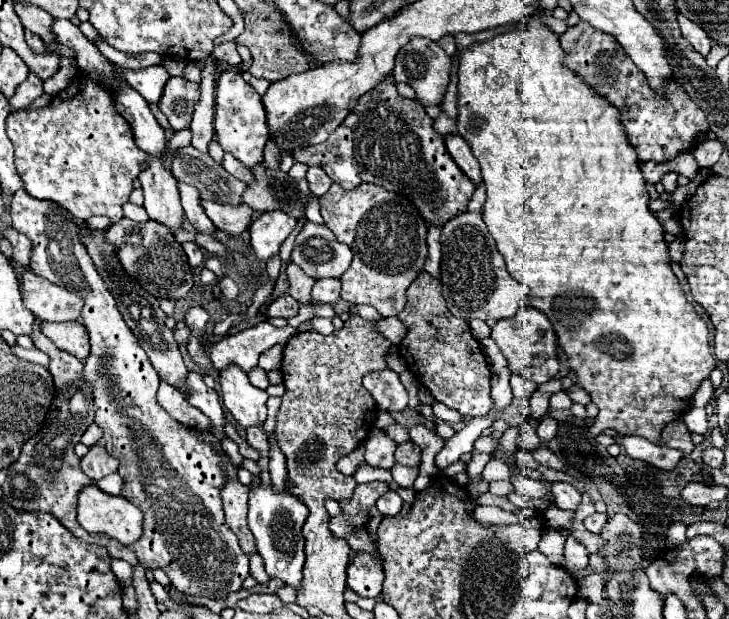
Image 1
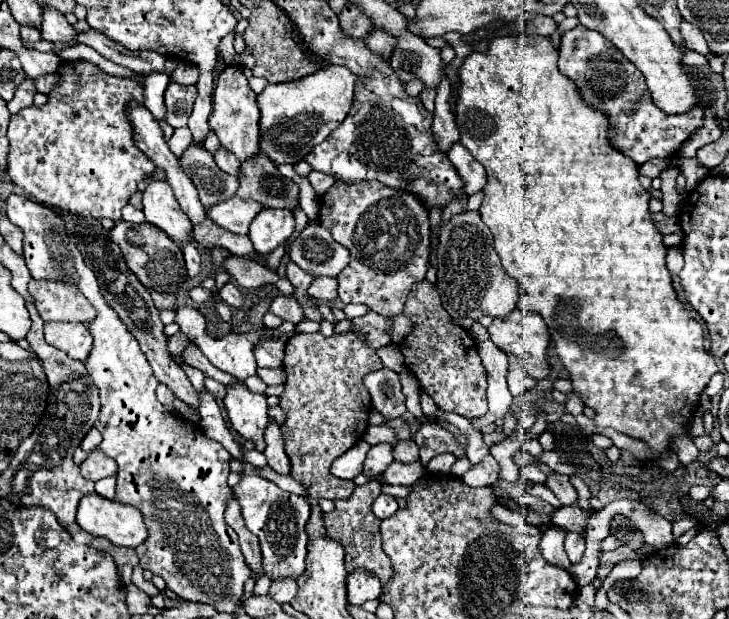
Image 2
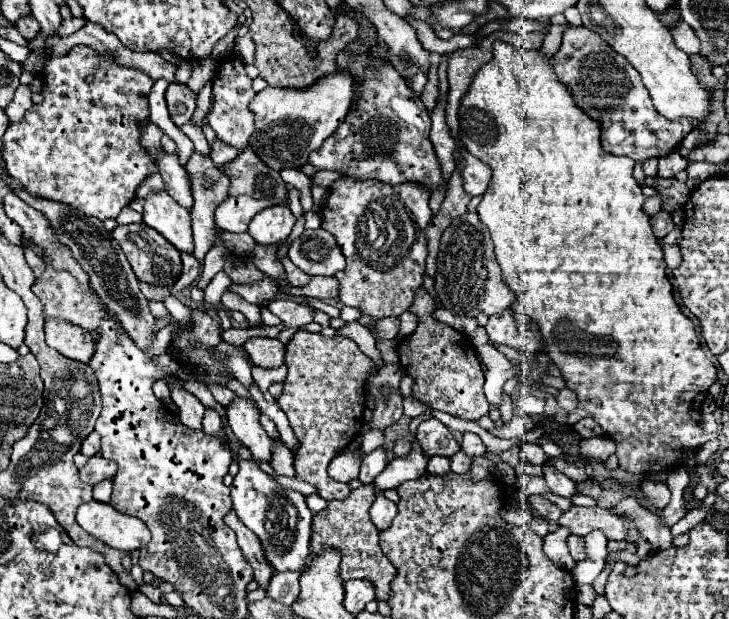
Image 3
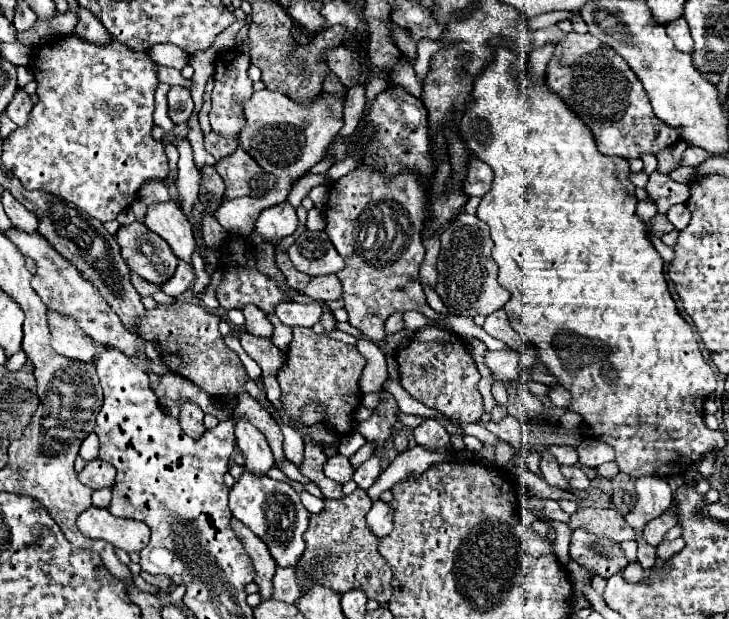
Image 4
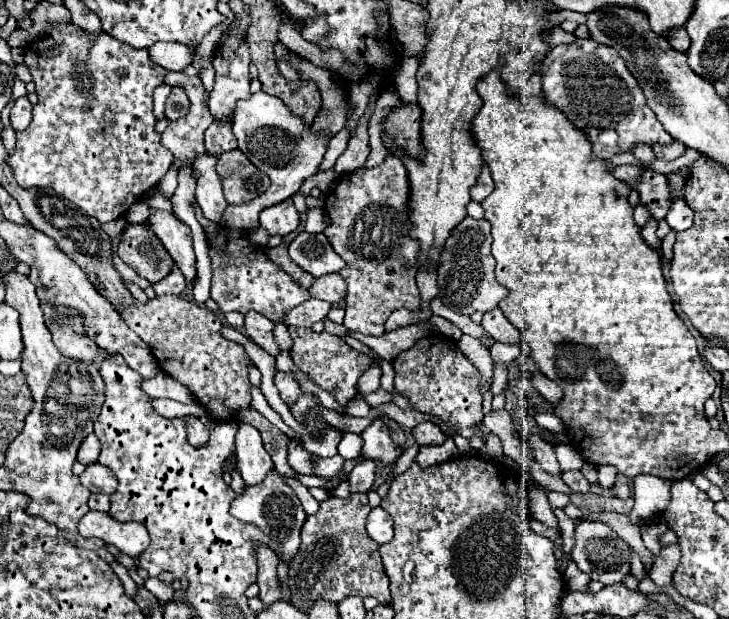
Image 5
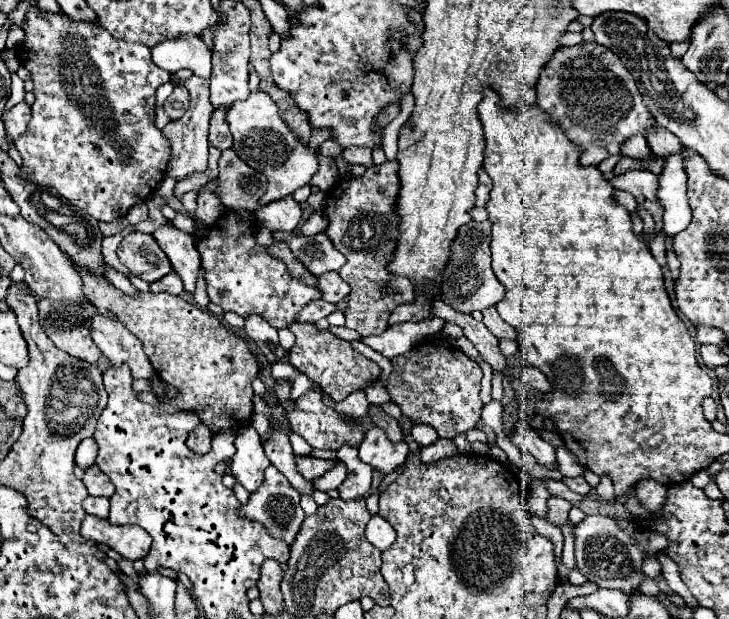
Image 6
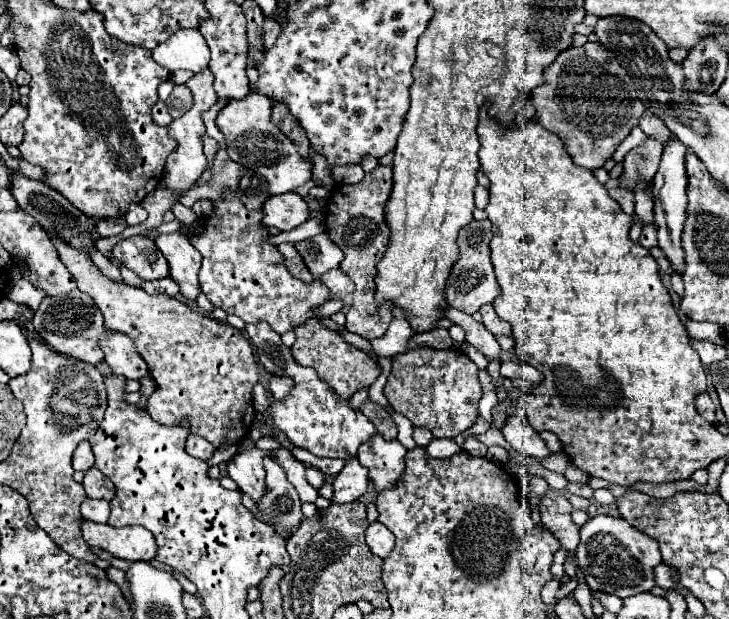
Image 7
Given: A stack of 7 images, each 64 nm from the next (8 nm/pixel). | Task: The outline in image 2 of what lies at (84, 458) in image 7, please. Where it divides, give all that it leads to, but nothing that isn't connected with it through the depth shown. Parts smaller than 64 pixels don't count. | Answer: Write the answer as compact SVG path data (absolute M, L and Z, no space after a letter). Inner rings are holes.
M90 428L88 430L88 434L84 436L84 440L82 440L82 448L86 450L86 452L92 452L92 450L96 450L98 446L100 446L100 442L102 442L102 436L100 436L100 432L96 430L96 428Z

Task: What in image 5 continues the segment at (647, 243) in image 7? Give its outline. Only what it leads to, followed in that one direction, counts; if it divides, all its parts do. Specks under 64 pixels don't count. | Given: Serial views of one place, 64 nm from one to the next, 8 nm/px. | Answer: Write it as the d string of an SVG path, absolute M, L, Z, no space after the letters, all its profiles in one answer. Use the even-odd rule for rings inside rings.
M644 170L642 184L636 188L640 192L640 202L650 208L654 216L664 216L668 204L672 204L672 188L668 188L668 178L654 170Z

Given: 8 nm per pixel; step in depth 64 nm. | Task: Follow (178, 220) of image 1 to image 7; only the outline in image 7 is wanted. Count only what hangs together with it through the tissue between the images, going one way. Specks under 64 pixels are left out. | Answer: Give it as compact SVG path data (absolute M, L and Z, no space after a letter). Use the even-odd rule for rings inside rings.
M184 232L160 234L154 238L154 242L160 248L160 252L166 256L170 266L170 276L180 284L180 292L186 298L196 300L200 292L198 284L198 270L202 262L200 252L190 244Z

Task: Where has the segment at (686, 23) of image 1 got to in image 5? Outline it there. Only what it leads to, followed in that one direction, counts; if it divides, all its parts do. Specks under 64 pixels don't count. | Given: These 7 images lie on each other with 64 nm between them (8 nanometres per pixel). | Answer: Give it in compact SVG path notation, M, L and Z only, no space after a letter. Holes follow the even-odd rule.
M676 28L676 32L672 32L672 36L668 36L668 42L672 44L672 48L686 52L690 48L690 36L686 32L686 28Z

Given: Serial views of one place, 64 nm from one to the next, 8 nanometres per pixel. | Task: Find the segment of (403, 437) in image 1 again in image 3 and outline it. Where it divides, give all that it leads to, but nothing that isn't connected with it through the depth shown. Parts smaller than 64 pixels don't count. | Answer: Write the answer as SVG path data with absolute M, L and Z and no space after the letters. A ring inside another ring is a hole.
M372 428L372 430L366 430L362 434L362 450L364 450L364 454L380 448L382 444L384 444L384 432L378 432L378 430Z

